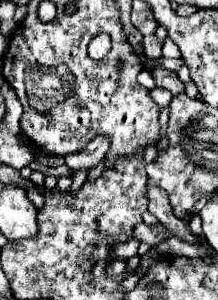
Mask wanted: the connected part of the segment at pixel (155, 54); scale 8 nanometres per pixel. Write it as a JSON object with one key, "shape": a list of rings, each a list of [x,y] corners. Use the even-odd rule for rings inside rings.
{"shape":[[[145,36],[141,44],[143,44],[143,52],[147,54],[147,58],[159,58],[161,56],[161,42],[155,36]]]}

